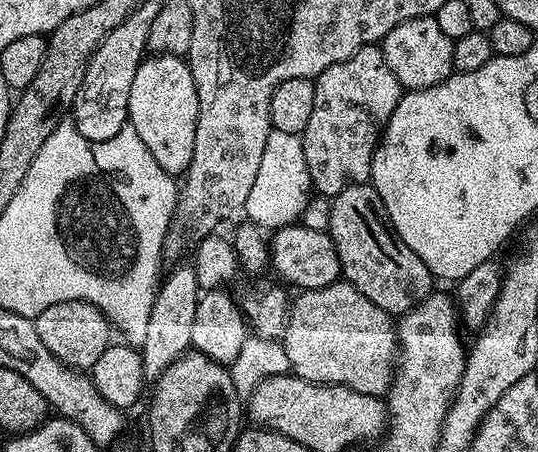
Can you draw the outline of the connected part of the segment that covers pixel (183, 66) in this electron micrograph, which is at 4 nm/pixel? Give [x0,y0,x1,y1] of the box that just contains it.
[128,53,198,175]

